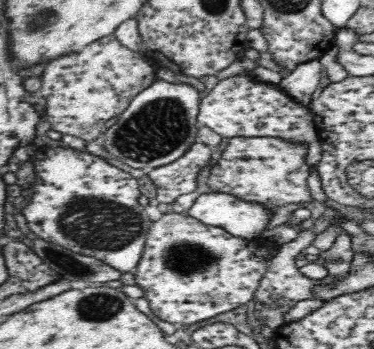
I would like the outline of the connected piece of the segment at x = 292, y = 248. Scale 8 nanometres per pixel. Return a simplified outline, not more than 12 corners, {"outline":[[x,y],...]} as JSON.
{"outline":[[312,228],[297,231],[270,258],[255,291],[256,314],[273,331],[314,281],[296,259],[311,245]]}

